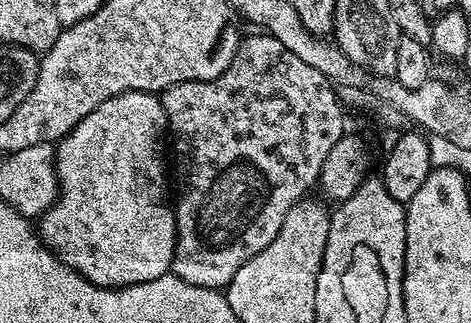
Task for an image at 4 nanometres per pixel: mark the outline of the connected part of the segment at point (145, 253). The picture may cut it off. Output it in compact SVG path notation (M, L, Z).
M127 90L94 108L90 116L86 116L74 129L61 138L56 151L56 181L58 193L56 202L38 219L40 241L51 250L60 261L71 270L78 272L86 280L96 286L115 288L117 286L133 286L150 280L158 280L172 269L172 257L176 255L176 215L173 207L163 202L164 198L164 162L160 159L160 137L166 134L163 101L156 94L147 94L141 90Z

